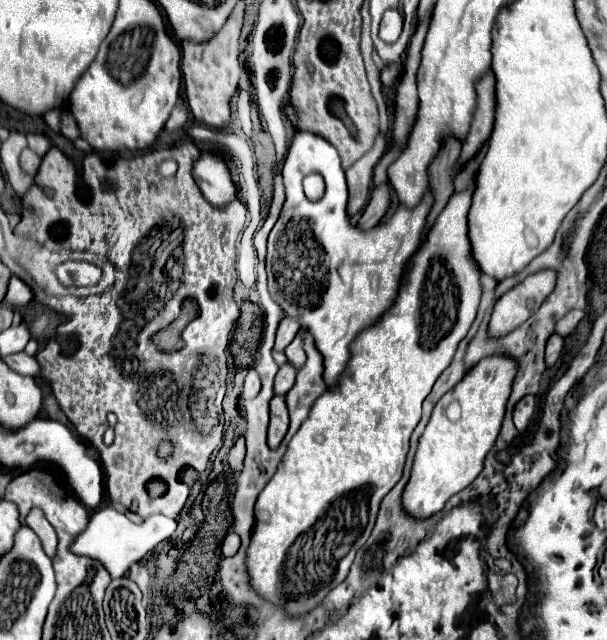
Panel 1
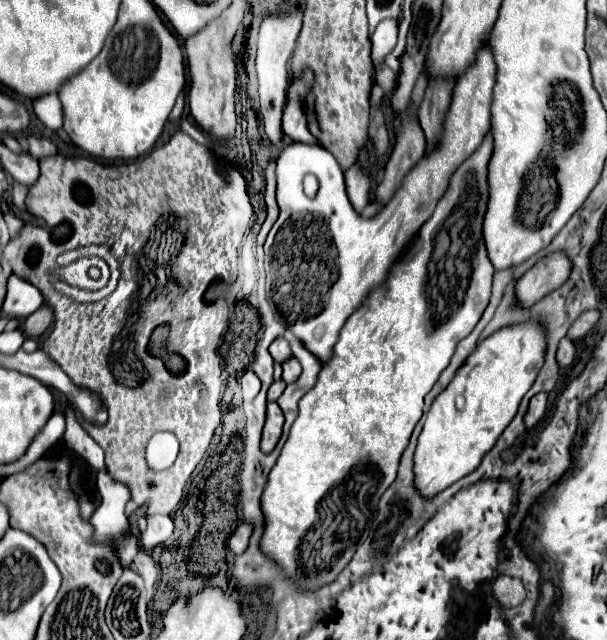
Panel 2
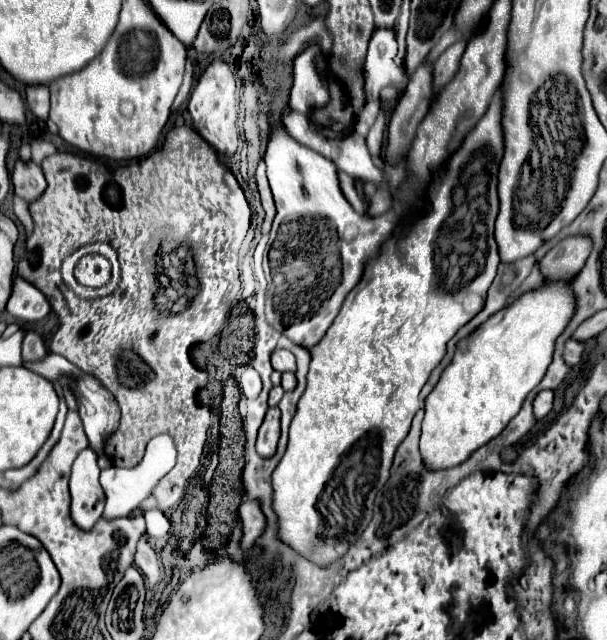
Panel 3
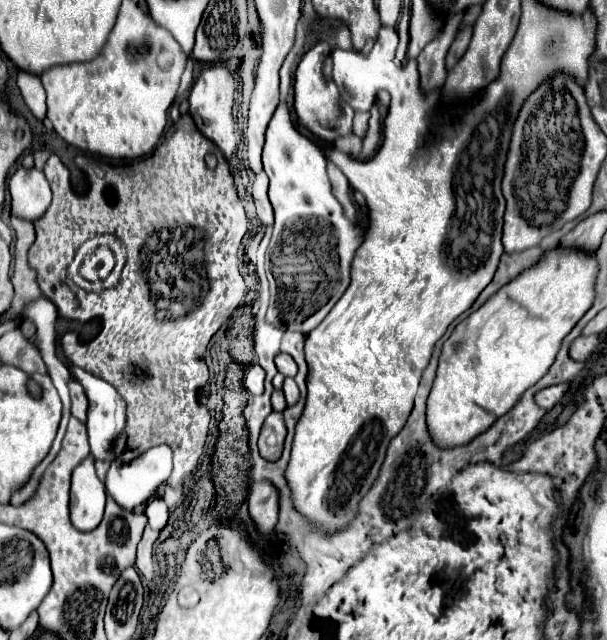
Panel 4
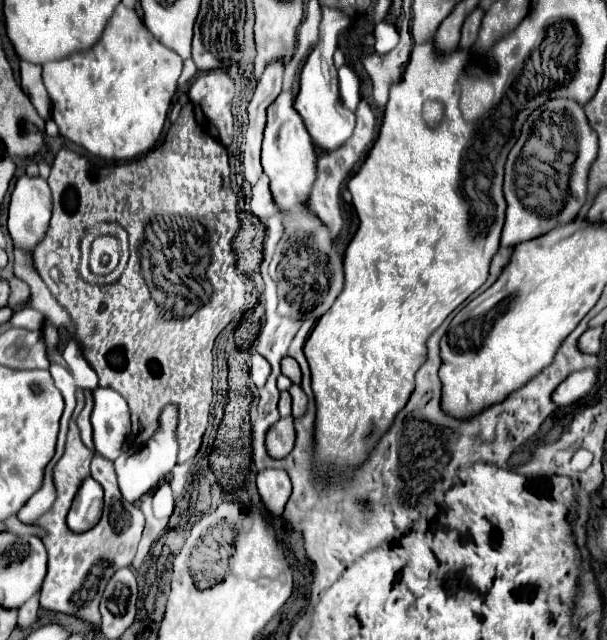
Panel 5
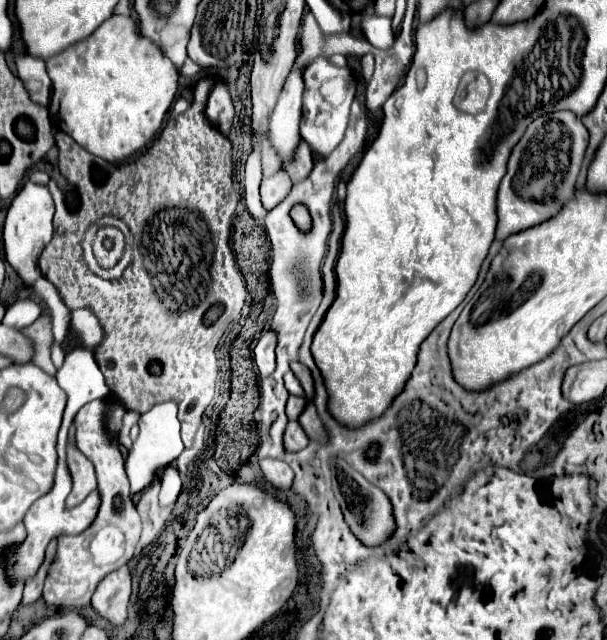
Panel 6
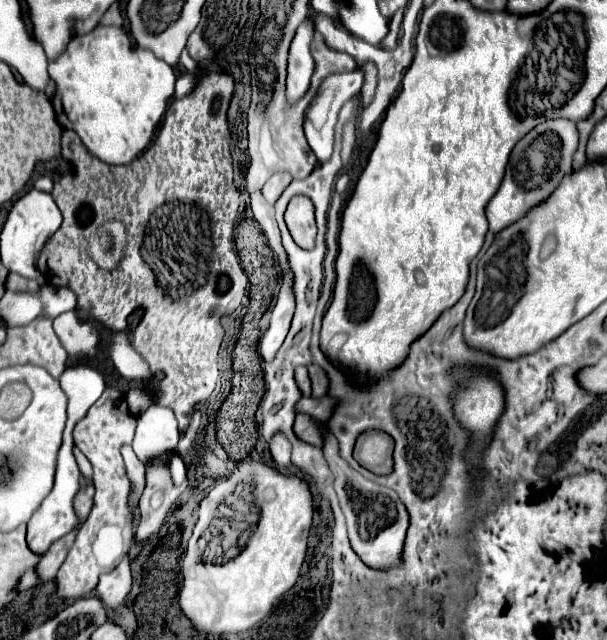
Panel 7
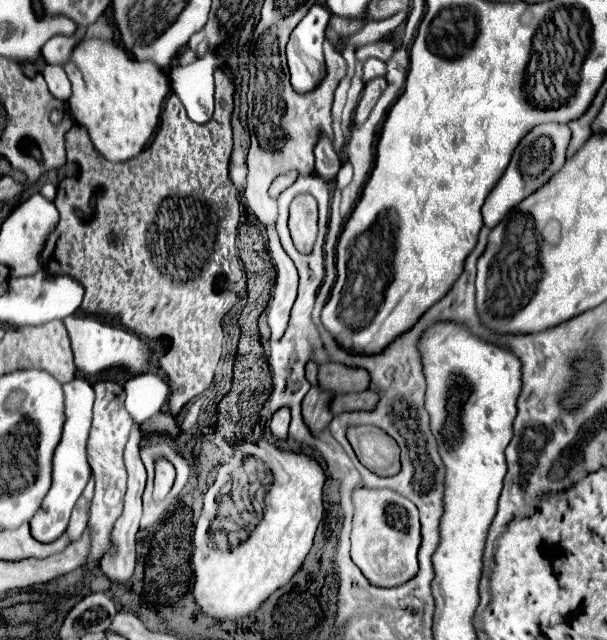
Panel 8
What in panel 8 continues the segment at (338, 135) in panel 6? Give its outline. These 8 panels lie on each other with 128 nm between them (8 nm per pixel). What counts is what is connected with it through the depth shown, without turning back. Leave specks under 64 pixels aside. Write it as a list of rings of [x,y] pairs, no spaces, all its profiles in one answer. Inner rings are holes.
[[[368,58],[364,62],[364,82],[378,78],[378,76],[386,76],[386,64],[378,58]],[[326,136],[320,138],[318,146],[314,148],[314,154],[316,154],[316,174],[328,182],[334,182],[340,170],[340,158],[334,152],[334,146]]]

